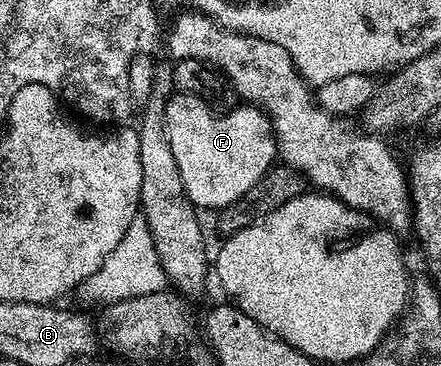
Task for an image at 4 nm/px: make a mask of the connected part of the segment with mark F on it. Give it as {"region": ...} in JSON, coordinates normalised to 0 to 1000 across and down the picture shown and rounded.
{"region":[[[401,249],[383,262],[372,331],[413,475],[422,530],[447,571],[501,574],[537,552],[628,445],[626,361],[594,295],[560,279],[519,306],[488,306],[460,262]]]}

